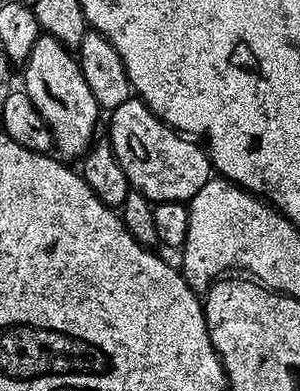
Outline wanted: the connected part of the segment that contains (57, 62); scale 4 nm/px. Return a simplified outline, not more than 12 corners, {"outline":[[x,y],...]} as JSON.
{"outline":[[41,34],[24,91],[57,155],[85,156],[100,109],[75,53]]}

